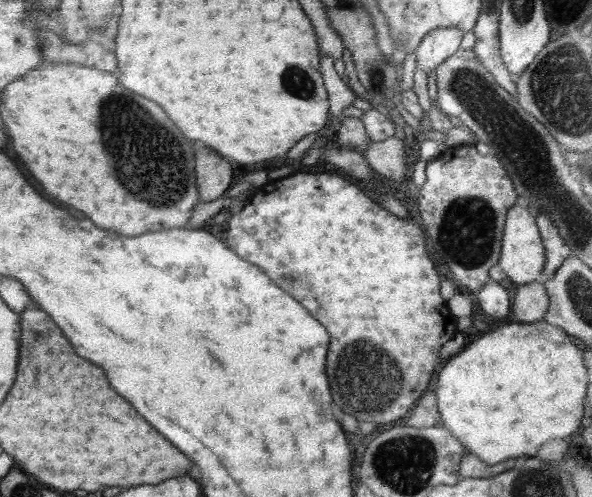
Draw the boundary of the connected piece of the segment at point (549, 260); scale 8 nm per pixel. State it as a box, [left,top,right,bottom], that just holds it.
[536,213,570,276]

